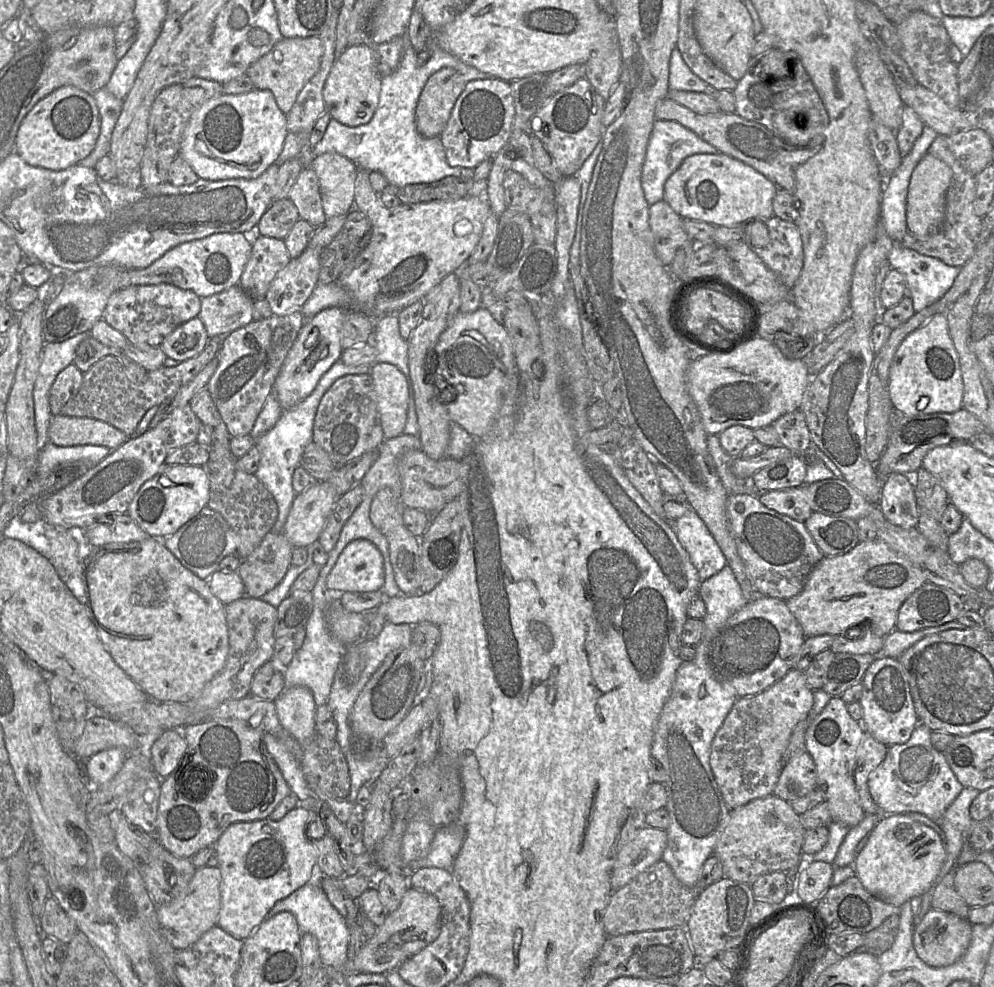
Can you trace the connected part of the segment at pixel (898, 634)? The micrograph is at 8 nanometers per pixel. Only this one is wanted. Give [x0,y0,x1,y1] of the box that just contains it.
[876,620,966,658]

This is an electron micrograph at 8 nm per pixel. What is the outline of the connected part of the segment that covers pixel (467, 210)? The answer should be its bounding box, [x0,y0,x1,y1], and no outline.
[337,169,492,319]

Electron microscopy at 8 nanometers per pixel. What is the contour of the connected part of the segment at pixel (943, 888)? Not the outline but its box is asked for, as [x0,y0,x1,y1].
[931,867,970,918]

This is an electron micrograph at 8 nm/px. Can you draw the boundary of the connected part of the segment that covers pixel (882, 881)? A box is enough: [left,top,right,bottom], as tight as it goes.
[853,815,945,907]

